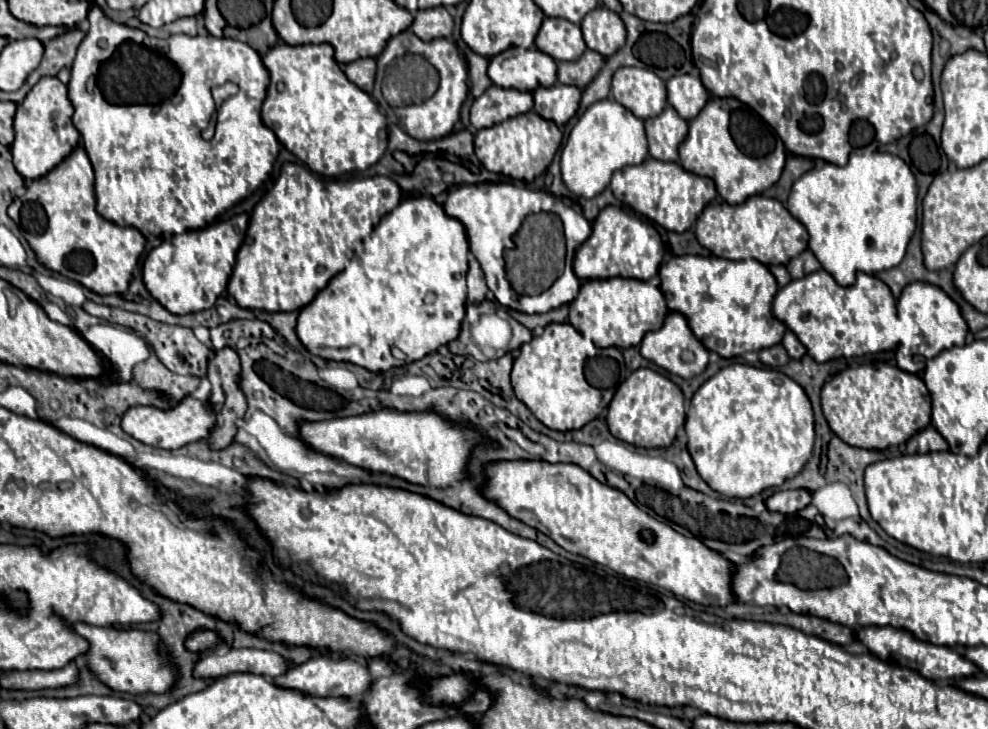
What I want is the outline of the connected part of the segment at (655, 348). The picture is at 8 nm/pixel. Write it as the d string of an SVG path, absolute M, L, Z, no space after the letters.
M669 312L659 330L645 334L645 338L641 342L641 354L643 354L643 358L655 362L657 366L661 366L667 372L677 374L685 380L701 374L709 362L709 350L705 350L705 346L701 346L701 342L697 342L697 338L693 338L689 324L677 312Z

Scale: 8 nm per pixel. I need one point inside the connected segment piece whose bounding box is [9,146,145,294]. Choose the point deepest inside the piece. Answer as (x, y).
(57, 216)

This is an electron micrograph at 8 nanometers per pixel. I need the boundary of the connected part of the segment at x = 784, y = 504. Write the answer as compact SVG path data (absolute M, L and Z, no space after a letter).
M781 490L769 496L767 508L773 512L781 512L781 514L793 514L805 508L809 502L811 502L809 490Z

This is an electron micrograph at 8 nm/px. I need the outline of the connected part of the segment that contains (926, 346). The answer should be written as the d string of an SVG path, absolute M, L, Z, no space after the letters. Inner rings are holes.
M927 282L907 284L897 300L897 314L903 320L901 321L903 334L901 334L901 344L893 350L897 366L901 370L917 374L923 370L925 363L935 358L941 350L947 350L951 346L963 346L967 342L969 326L959 310L959 304L939 286ZM917 357L923 358L923 361L915 361Z

